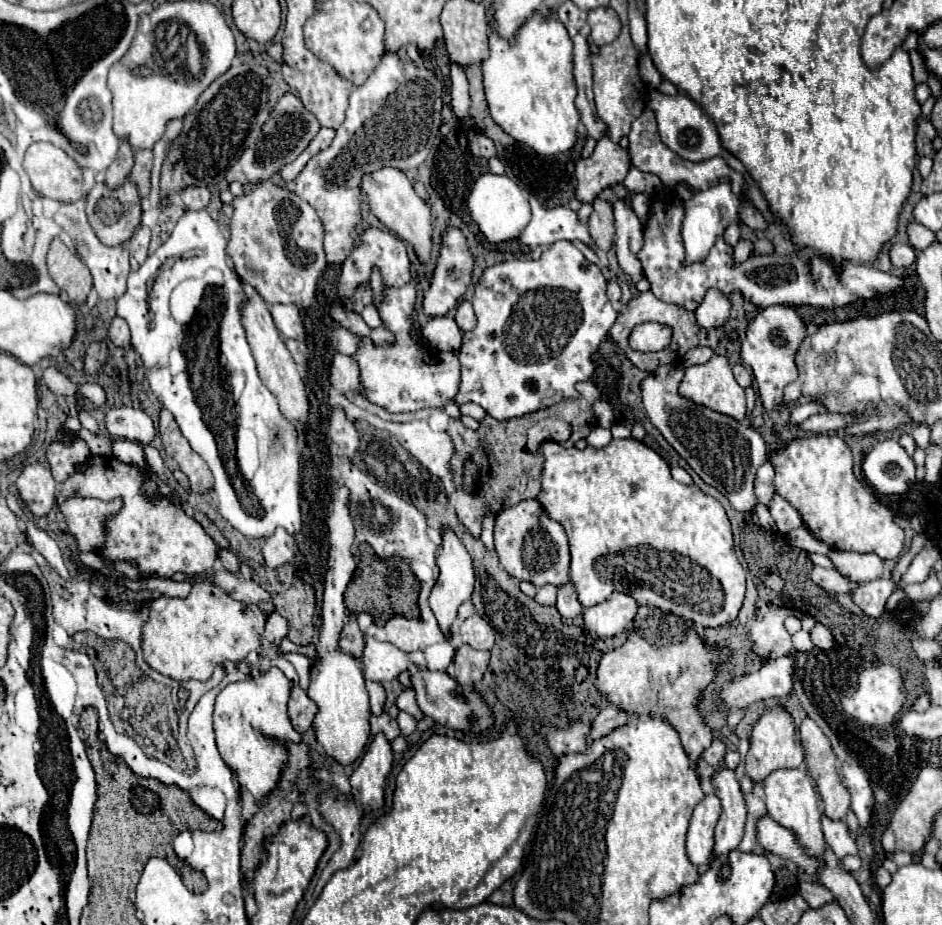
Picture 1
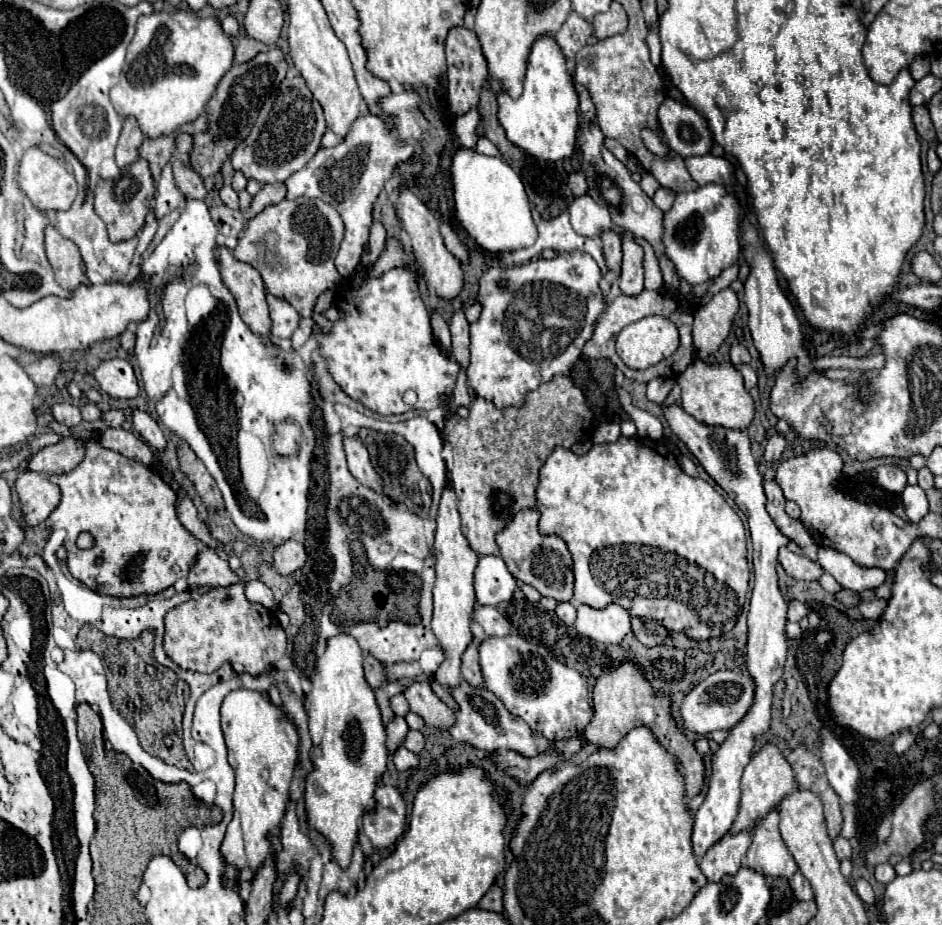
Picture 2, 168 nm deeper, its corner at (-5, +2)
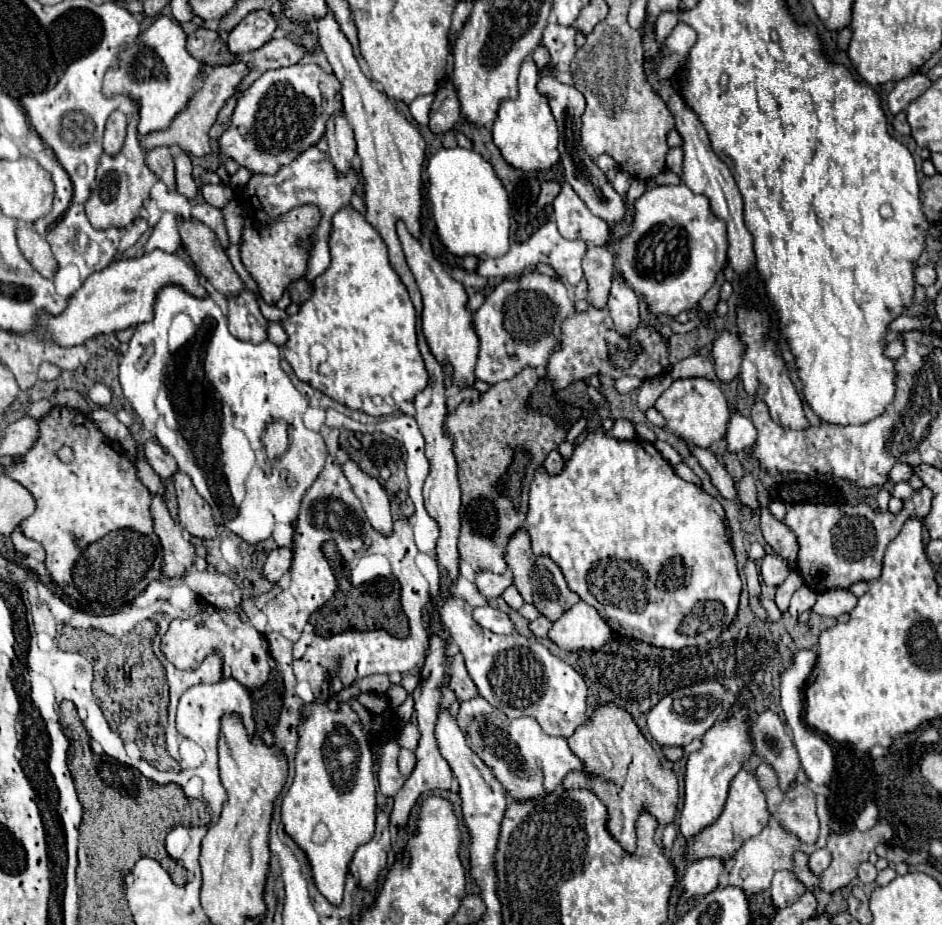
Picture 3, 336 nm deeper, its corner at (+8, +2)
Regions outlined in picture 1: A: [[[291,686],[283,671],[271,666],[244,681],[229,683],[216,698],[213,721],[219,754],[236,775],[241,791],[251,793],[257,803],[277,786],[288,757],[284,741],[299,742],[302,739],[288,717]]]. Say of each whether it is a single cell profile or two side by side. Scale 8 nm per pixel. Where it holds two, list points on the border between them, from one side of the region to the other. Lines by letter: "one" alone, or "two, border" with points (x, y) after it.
A: one

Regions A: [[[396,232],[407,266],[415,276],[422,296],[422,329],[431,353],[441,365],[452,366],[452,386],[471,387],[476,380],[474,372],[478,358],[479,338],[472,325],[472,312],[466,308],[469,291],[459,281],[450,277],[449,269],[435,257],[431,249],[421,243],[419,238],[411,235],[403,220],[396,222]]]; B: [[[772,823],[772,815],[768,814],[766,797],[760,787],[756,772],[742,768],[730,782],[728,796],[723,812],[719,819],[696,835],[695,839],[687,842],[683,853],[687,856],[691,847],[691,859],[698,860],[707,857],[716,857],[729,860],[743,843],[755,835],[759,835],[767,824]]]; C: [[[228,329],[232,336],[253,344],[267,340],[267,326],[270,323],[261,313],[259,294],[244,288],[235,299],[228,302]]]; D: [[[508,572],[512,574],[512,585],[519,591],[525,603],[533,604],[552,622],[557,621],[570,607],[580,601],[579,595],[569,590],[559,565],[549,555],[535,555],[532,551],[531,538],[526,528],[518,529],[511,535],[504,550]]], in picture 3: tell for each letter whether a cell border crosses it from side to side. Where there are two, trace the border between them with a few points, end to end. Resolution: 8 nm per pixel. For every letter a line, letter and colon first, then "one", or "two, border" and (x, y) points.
A: one
B: one
C: one
D: one

